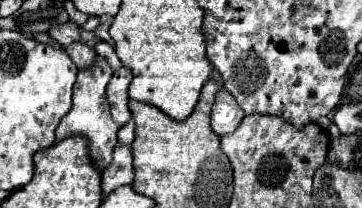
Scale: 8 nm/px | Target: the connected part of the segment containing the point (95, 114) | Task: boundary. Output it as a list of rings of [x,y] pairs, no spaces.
[[[97,56],[97,62],[91,68],[79,70],[77,82],[73,86],[73,106],[63,116],[63,122],[59,124],[59,130],[55,132],[55,142],[61,142],[61,140],[65,140],[69,136],[87,138],[89,158],[91,158],[95,170],[99,170],[99,172],[103,172],[111,164],[113,148],[117,146],[117,130],[119,130],[119,126],[115,126],[115,120],[109,114],[109,102],[107,102],[107,92],[105,92],[111,76],[113,76],[111,68],[99,56]]]

